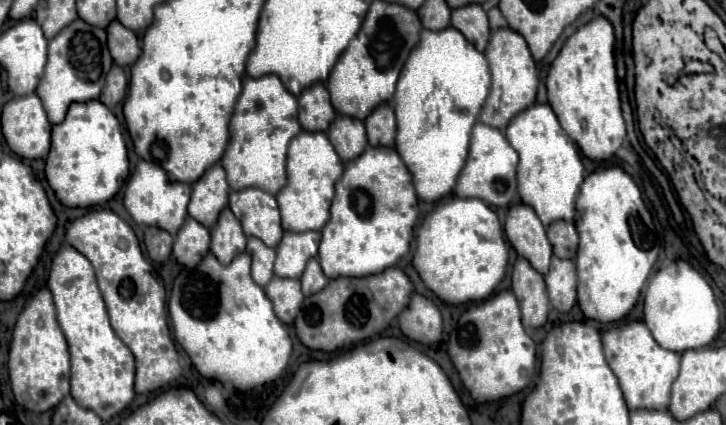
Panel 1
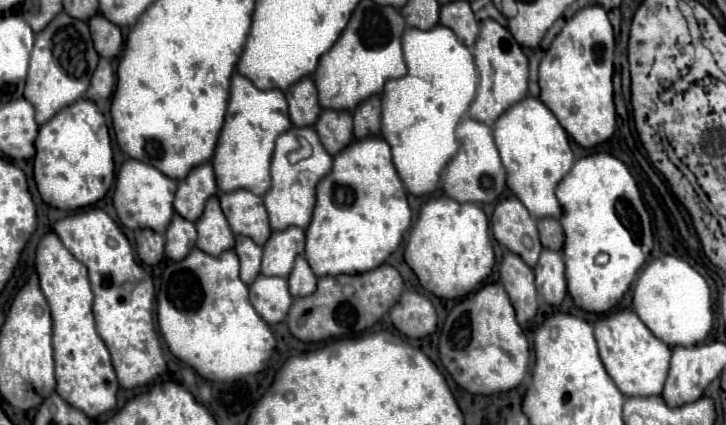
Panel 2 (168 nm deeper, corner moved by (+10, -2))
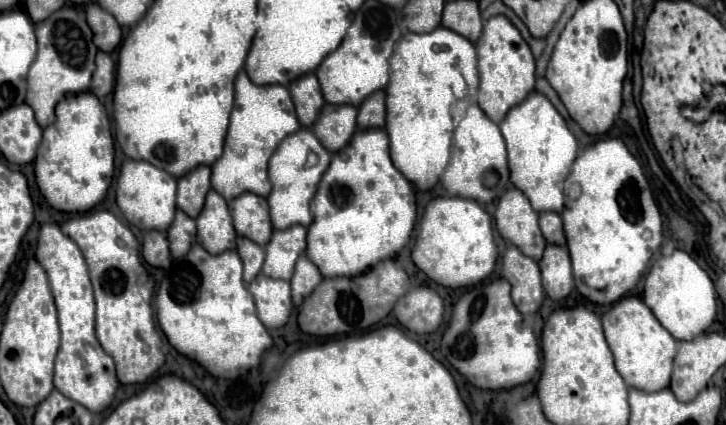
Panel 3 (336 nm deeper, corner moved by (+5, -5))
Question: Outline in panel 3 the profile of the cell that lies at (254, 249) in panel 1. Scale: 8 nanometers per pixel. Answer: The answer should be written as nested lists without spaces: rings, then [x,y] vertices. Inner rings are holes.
[[[237,236],[237,252],[243,260],[243,280],[249,284],[261,272],[265,250],[263,246],[255,244],[253,240],[247,240],[245,236]]]

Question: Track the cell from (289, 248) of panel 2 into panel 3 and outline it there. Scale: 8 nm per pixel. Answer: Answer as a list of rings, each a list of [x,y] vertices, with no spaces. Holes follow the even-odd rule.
[[[299,224],[287,230],[273,230],[273,236],[269,244],[265,246],[267,256],[265,256],[261,272],[271,278],[291,280],[295,262],[307,248],[305,236],[307,236],[307,228]]]

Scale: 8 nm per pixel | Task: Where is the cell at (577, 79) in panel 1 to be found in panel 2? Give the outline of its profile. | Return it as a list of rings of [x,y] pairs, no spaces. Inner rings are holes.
[[[598,5],[580,9],[572,21],[552,41],[544,59],[540,61],[540,101],[546,101],[566,133],[584,149],[592,149],[614,135],[616,113],[612,99],[614,73],[614,31],[606,11]]]

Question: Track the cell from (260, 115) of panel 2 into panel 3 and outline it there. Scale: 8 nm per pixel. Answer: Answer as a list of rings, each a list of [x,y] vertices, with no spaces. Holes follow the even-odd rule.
[[[241,70],[235,78],[235,106],[225,138],[225,150],[223,156],[211,166],[211,188],[225,200],[233,200],[243,192],[269,196],[271,184],[267,178],[267,162],[279,142],[299,128],[301,124],[295,116],[289,90],[281,84],[257,86],[249,80],[247,72]]]

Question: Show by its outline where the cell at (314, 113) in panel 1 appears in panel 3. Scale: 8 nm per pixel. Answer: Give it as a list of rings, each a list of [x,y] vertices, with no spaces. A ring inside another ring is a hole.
[[[315,74],[301,76],[299,80],[293,80],[289,86],[289,92],[293,96],[293,104],[299,116],[299,122],[303,126],[311,126],[315,122],[315,116],[323,108],[325,100],[317,82]]]

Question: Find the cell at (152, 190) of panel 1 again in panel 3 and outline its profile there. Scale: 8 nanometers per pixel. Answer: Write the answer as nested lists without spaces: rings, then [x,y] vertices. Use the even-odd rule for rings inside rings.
[[[129,158],[123,162],[117,178],[117,206],[133,226],[165,232],[175,216],[175,192],[177,192],[177,178],[169,176],[161,168],[155,168],[145,160]]]

